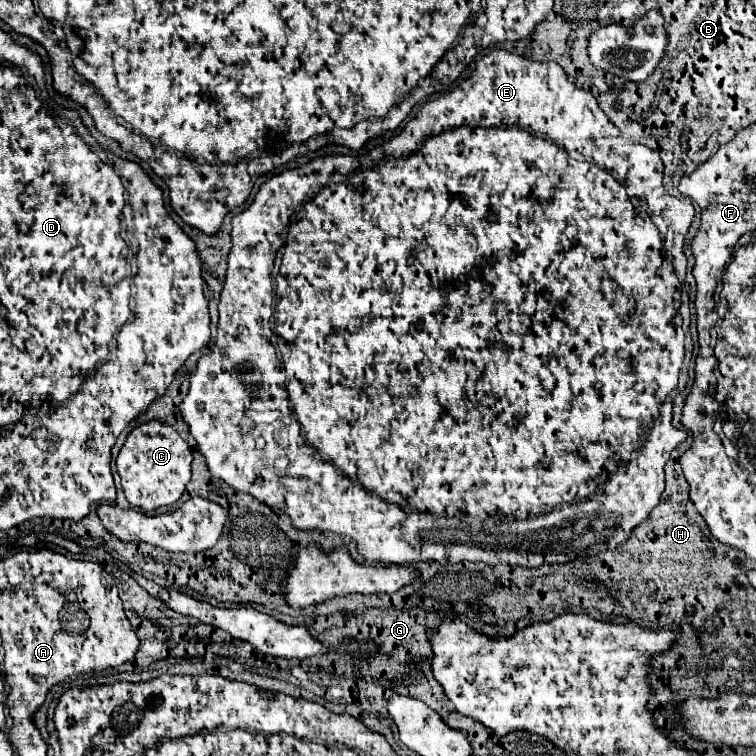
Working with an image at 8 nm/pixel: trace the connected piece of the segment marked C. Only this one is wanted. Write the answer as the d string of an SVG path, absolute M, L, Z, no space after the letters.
M151 420L131 430L115 464L129 504L141 510L155 510L171 506L181 498L191 480L191 462L191 450L177 430L169 424Z

